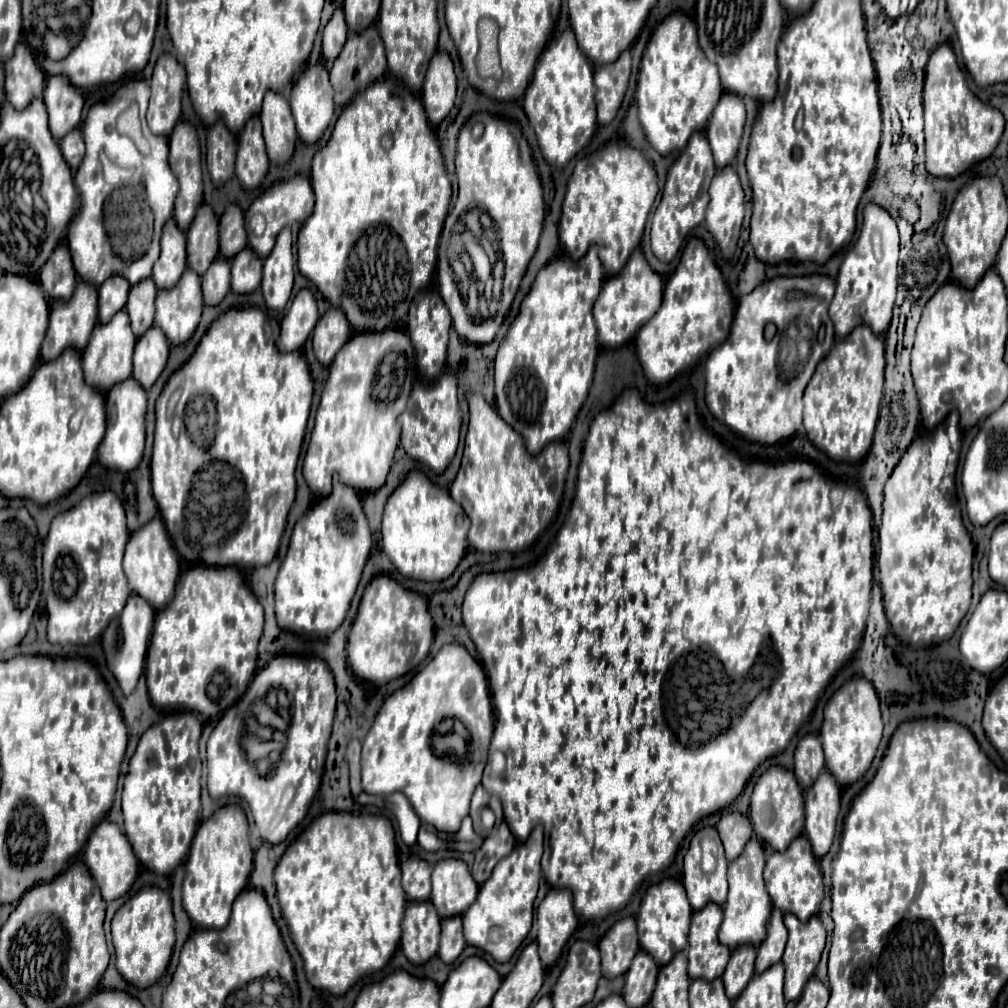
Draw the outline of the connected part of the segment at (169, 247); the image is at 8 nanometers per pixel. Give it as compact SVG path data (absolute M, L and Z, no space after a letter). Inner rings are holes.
M168 220L162 234L162 252L154 264L152 280L158 290L168 290L176 286L182 272L186 270L186 234Z

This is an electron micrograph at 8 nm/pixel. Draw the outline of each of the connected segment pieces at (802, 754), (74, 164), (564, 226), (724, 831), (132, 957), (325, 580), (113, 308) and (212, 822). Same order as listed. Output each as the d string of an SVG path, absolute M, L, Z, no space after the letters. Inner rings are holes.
M808 734L796 746L796 752L794 752L794 776L796 776L798 784L804 790L808 790L816 782L816 776L820 776L820 772L824 772L822 744L820 744L818 736Z
M80 128L72 130L68 136L64 136L64 140L60 142L60 150L64 154L64 160L68 162L68 166L72 170L76 170L84 158L84 140L82 140L82 132Z
M610 142L604 148L600 148L598 152L594 152L590 156L588 170L582 172L580 176L570 176L570 180L568 180L568 188L566 188L566 196L564 196L564 204L562 204L562 218L558 224L558 236L560 236L560 242L566 248L568 256L572 260L580 260L580 256L584 256L588 252L588 248L592 244L596 244L600 248L600 260L604 264L606 274L608 276L620 274L620 270L628 262L630 254L638 248L638 244L642 240L646 218L654 204L656 194L658 194L656 170L642 156L640 150L632 148L628 142Z
M740 812L724 814L716 828L718 828L720 840L724 844L728 862L736 860L736 856L740 856L740 852L744 852L744 844L754 836L748 816L740 814Z
M142 888L132 896L112 920L112 944L116 950L116 968L122 978L144 990L160 982L174 950L174 916L170 896L160 888Z
M338 484L332 496L316 502L296 522L288 554L274 582L274 612L278 626L306 638L322 638L332 634L346 618L362 576L362 568L368 560L370 546L372 534L358 492ZM340 516L352 516L352 532L344 532L338 526Z
M120 276L106 280L98 288L98 320L100 320L100 324L106 324L116 312L120 312L124 308L126 300L128 300L128 292L130 292L130 284Z
M224 806L200 824L192 840L182 888L182 906L196 928L222 930L228 924L236 896L248 886L252 856L254 852L248 840L248 822L238 806Z

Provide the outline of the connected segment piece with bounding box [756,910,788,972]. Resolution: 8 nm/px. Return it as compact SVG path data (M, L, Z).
M772 910L772 918L768 924L768 936L758 948L756 972L766 972L772 964L778 964L782 960L784 946L786 946L786 934L788 932L786 932L784 922L782 922L782 912Z

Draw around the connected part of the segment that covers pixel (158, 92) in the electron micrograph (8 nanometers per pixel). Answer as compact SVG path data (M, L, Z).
M162 54L152 74L152 96L148 124L152 134L170 136L180 118L180 98L184 88L184 66L172 56Z

